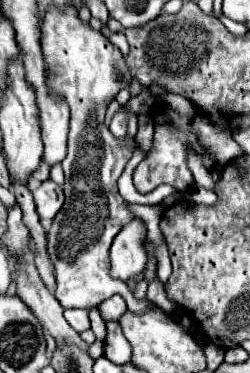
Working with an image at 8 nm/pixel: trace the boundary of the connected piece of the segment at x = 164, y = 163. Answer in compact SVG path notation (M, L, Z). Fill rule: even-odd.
M166 107L160 109L160 111L166 111L168 117L172 119L172 123L170 123L170 125L156 125L154 147L152 147L152 151L148 153L148 157L146 157L146 159L136 167L136 171L134 171L134 185L136 185L136 189L138 189L140 193L148 193L148 191L156 189L156 187L162 185L162 183L174 185L174 189L178 189L178 191L188 189L188 187L194 183L194 177L192 177L192 173L190 173L188 165L186 165L186 153L188 153L190 147L194 147L194 149L204 157L206 169L212 169L212 165L214 165L214 161L208 157L208 153L196 143L196 135L190 131L192 119L180 117L180 115L176 115L174 111L170 111L170 109L166 109Z

